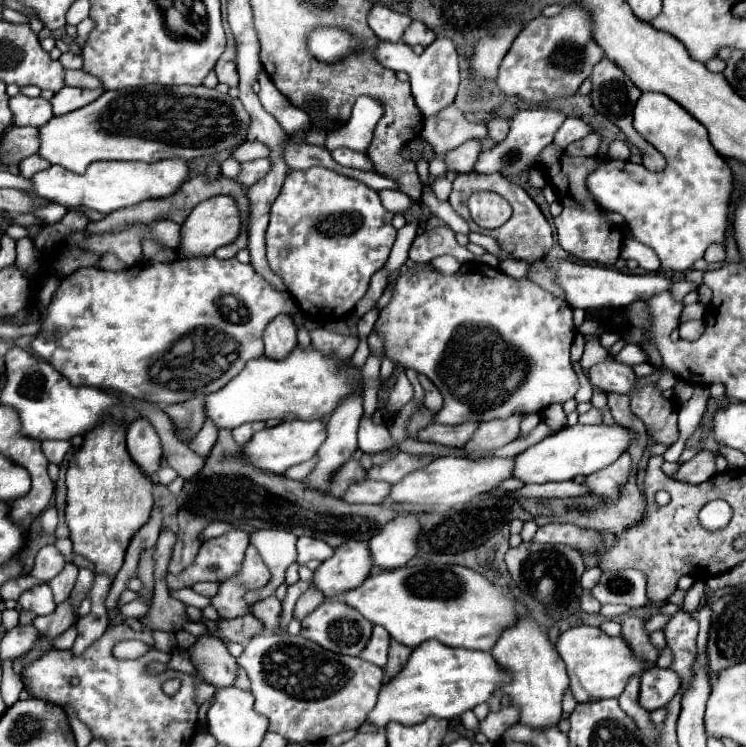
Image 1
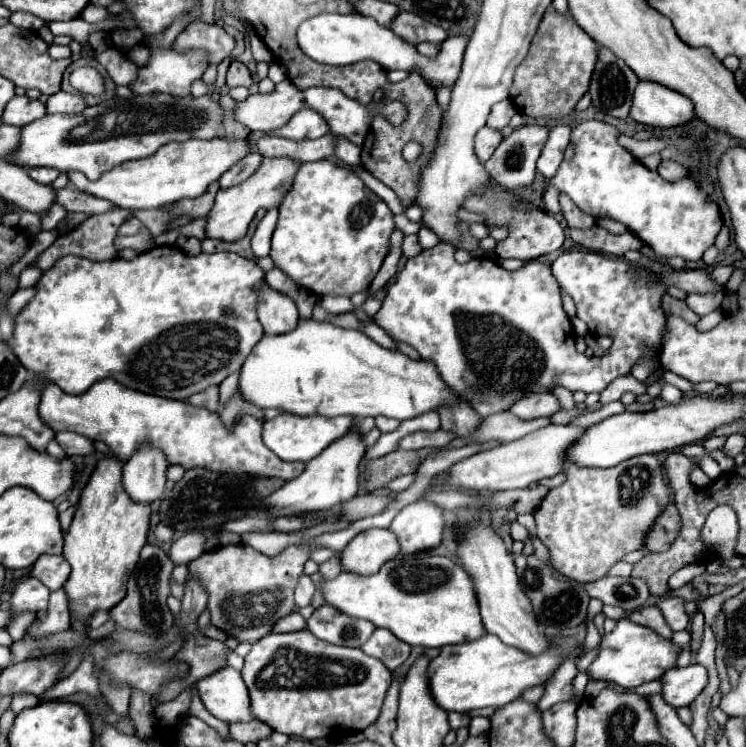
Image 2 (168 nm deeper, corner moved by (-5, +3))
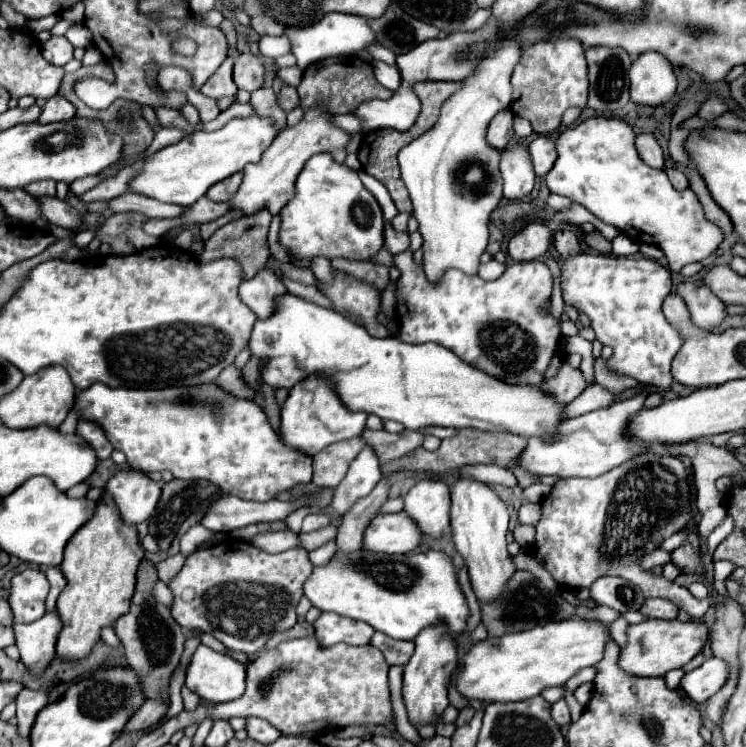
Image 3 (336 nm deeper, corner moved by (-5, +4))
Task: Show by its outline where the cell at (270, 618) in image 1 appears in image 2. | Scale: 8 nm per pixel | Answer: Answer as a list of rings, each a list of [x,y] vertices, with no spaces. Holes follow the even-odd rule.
[[[291,612],[275,622],[273,632],[295,632],[295,630],[303,630],[303,628],[305,628],[303,616],[299,612]]]

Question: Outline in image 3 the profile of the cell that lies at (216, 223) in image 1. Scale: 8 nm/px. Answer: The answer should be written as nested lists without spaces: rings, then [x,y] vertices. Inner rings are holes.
[[[315,105],[305,109],[303,119],[295,127],[283,129],[271,147],[263,153],[261,161],[255,165],[249,165],[243,169],[243,183],[237,191],[237,195],[231,199],[235,209],[241,209],[245,215],[251,215],[255,211],[267,209],[269,213],[279,213],[281,207],[293,199],[293,185],[297,179],[297,173],[303,169],[307,159],[315,153],[331,153],[331,157],[337,163],[345,163],[347,157],[347,145],[349,145],[349,133],[333,125],[333,115],[325,105]]]

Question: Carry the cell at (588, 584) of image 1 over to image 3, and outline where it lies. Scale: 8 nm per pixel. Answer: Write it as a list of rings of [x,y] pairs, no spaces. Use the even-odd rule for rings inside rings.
[[[657,549],[657,551],[649,553],[649,555],[645,555],[645,557],[641,559],[641,565],[643,565],[645,569],[653,569],[653,567],[665,565],[665,563],[669,563],[669,561],[671,561],[671,553],[669,553],[669,551],[663,551],[663,549]]]

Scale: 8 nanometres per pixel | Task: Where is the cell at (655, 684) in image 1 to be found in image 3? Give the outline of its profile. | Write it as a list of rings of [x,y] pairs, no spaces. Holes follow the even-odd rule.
[[[709,657],[701,667],[685,673],[685,677],[681,679],[681,689],[695,703],[705,703],[725,685],[727,677],[729,665],[719,657]]]

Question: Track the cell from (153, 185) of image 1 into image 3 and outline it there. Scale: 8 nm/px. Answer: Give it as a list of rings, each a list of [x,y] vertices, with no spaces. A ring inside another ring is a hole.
[[[237,117],[231,119],[225,127],[217,131],[199,131],[193,133],[179,143],[167,145],[161,151],[157,151],[143,167],[143,173],[137,175],[129,189],[133,193],[149,195],[155,199],[161,199],[165,203],[177,203],[177,205],[193,205],[197,199],[201,199],[207,189],[227,177],[231,177],[237,171],[243,171],[247,163],[257,163],[263,155],[263,151],[273,143],[277,137],[277,127],[271,117]]]

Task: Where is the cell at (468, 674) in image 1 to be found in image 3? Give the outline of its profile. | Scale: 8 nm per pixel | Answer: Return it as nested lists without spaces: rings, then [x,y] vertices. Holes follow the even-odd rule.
[[[563,619],[545,623],[541,627],[533,627],[529,631],[519,631],[513,635],[503,635],[497,639],[485,639],[471,647],[469,653],[461,657],[463,669],[459,675],[453,675],[451,681],[457,685],[459,693],[467,699],[477,701],[523,701],[539,695],[547,687],[559,687],[565,685],[577,671],[585,667],[595,667],[605,653],[605,645],[611,641],[609,625],[597,619]]]

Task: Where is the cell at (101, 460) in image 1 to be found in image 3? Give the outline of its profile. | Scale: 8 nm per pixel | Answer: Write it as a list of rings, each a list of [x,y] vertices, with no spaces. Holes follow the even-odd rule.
[[[103,495],[97,503],[93,519],[85,523],[69,541],[61,563],[61,571],[67,579],[67,585],[57,599],[57,611],[63,627],[57,635],[55,651],[61,661],[85,659],[101,641],[101,629],[113,627],[115,621],[129,611],[137,581],[135,573],[141,559],[143,547],[139,545],[137,529],[125,527],[113,499]]]

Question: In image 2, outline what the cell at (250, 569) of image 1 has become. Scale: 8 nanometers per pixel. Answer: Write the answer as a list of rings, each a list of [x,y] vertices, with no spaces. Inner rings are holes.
[[[307,542],[283,550],[279,556],[268,557],[247,544],[221,546],[193,560],[189,564],[189,576],[197,574],[201,584],[205,584],[211,622],[217,622],[217,628],[235,636],[239,642],[253,642],[271,632],[271,626],[293,610],[297,576],[301,576],[303,564],[309,560],[313,548],[315,544]]]

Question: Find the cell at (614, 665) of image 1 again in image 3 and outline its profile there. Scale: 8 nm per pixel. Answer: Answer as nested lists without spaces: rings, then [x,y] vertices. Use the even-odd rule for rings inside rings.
[[[647,619],[639,625],[629,625],[627,645],[619,655],[619,667],[641,677],[663,677],[671,669],[679,669],[699,655],[709,641],[709,627],[703,621],[661,621]]]

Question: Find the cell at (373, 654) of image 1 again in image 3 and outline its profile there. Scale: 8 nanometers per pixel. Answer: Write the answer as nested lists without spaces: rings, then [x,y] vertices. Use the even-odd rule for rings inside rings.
[[[375,633],[371,637],[371,645],[381,649],[387,663],[389,665],[405,665],[411,655],[413,655],[413,641],[397,641],[397,639],[389,639],[387,635],[381,635],[381,633]]]

